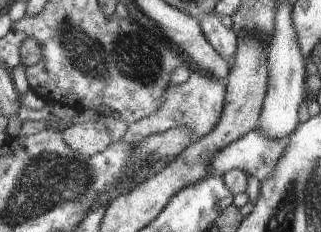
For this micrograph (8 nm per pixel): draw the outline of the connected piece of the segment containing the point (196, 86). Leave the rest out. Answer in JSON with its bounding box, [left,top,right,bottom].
[122,67,227,145]

